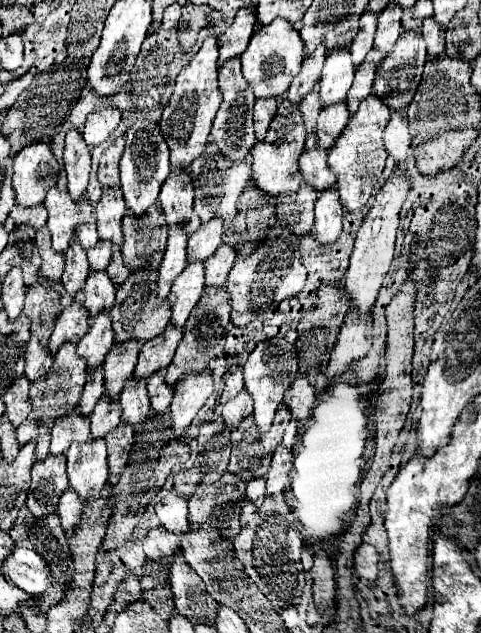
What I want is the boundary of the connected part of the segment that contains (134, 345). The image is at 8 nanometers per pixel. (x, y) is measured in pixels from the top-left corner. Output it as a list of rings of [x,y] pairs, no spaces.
[[[124,342],[124,344],[116,344],[104,364],[104,388],[106,388],[106,396],[110,400],[118,400],[122,388],[126,386],[128,378],[132,378],[134,374],[134,366],[138,360],[138,352],[140,352],[140,344],[138,342]]]

